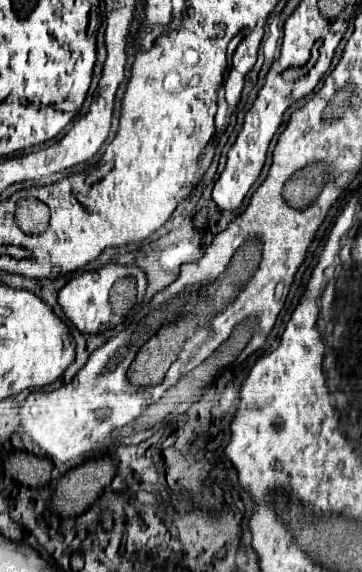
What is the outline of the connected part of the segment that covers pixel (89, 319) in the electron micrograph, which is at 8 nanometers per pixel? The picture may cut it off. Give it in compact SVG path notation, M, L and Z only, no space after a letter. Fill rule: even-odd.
M105 265L99 271L87 271L83 275L73 277L59 291L59 303L65 315L77 325L81 333L99 333L113 319L113 311L109 305L109 291L117 279L127 277L127 275L143 275L143 269L135 265Z

